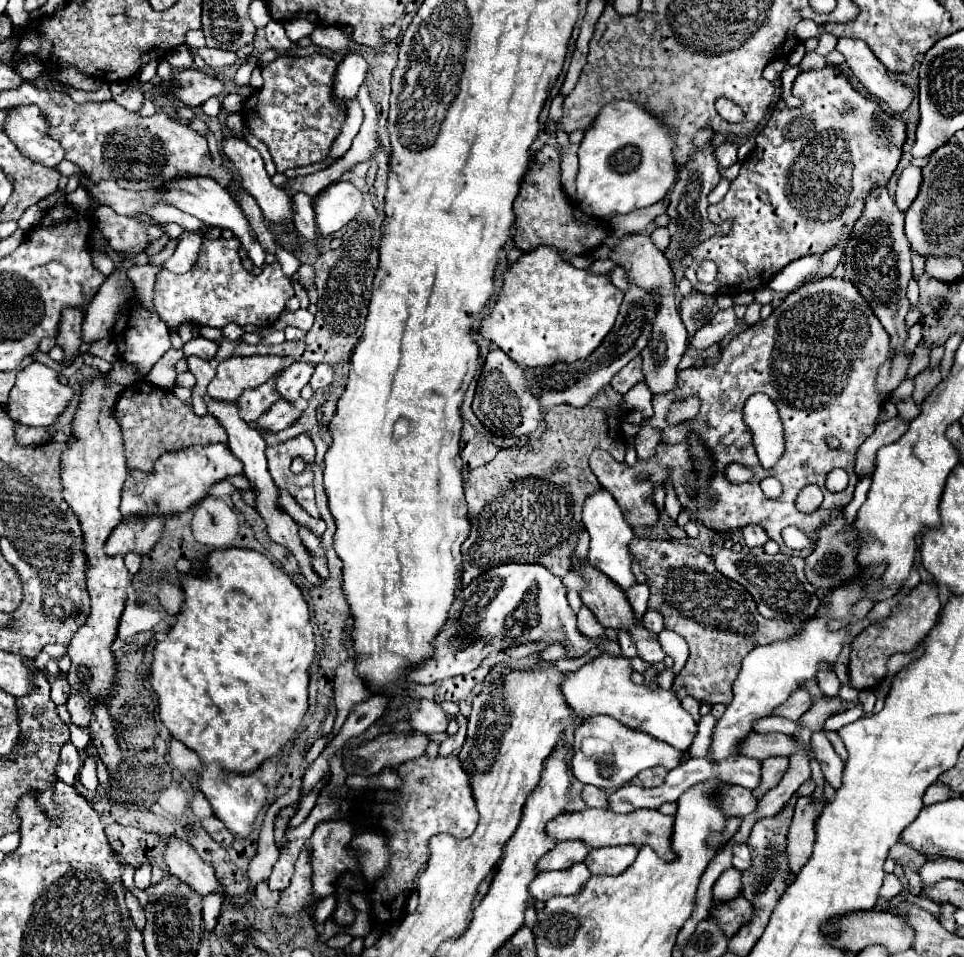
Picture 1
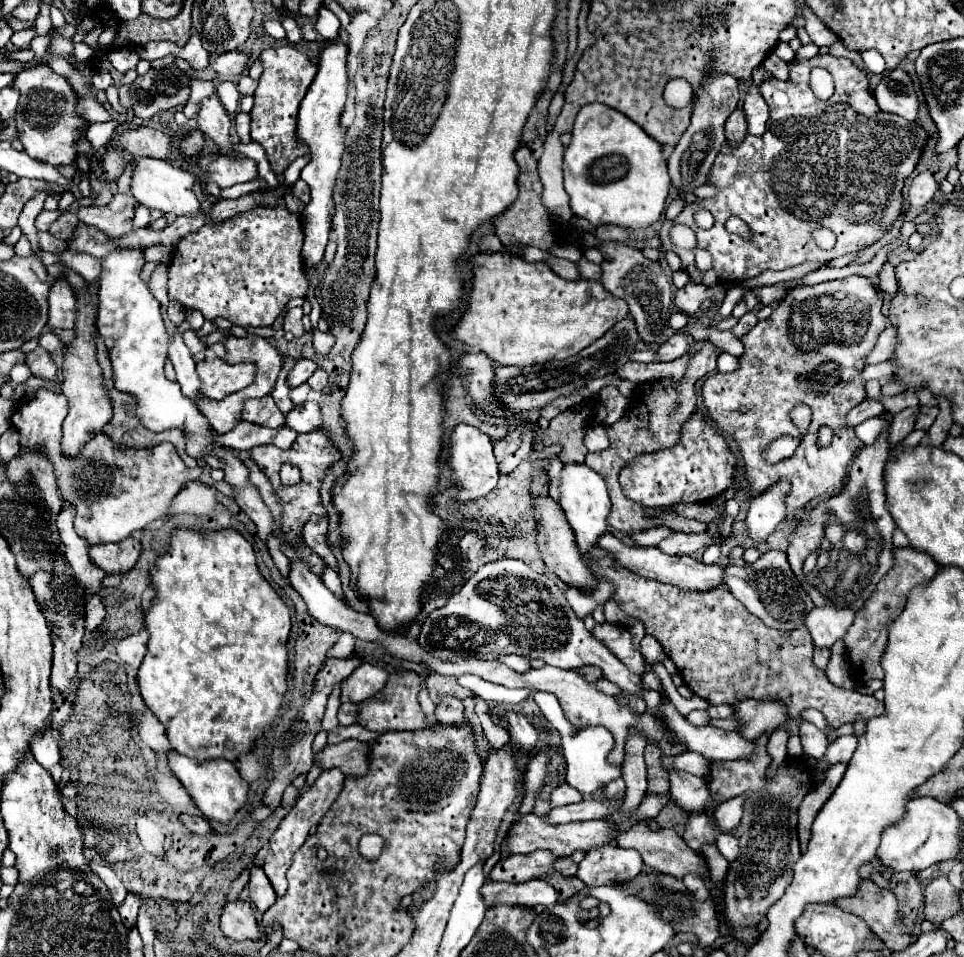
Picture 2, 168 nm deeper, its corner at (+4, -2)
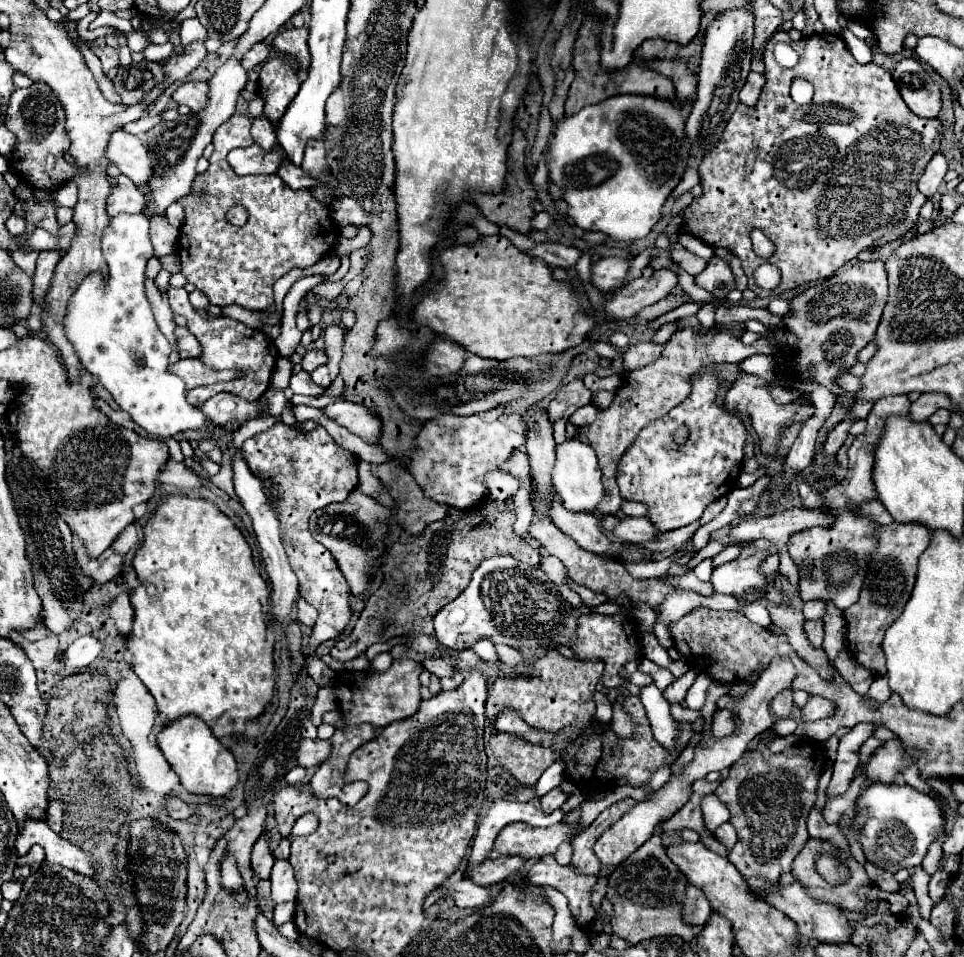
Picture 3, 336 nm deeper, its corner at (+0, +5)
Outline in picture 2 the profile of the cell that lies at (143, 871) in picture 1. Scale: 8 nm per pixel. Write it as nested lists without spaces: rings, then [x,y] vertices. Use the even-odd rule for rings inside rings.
[[[129,893],[129,895],[125,897],[125,901],[117,907],[117,911],[121,913],[121,919],[125,921],[127,931],[133,929],[133,927],[137,927],[139,907],[141,907],[141,897],[139,897],[139,895],[133,895],[133,893]]]

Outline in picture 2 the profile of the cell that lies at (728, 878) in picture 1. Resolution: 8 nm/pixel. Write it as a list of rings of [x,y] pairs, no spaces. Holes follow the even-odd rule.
[[[705,843],[705,845],[701,847],[701,853],[707,857],[707,863],[709,863],[709,873],[711,873],[713,881],[723,883],[723,877],[725,877],[727,869],[729,869],[729,863],[725,861],[725,857],[721,857],[719,849],[717,849],[715,845],[711,845],[711,843]]]

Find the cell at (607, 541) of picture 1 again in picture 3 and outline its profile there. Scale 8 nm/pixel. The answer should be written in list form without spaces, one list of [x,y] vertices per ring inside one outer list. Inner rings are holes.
[[[567,438],[567,442],[559,444],[557,460],[555,460],[555,468],[553,468],[553,484],[567,510],[593,514],[597,510],[597,504],[605,498],[605,488],[601,484],[601,470],[597,464],[595,450],[589,444],[583,444],[573,438]]]

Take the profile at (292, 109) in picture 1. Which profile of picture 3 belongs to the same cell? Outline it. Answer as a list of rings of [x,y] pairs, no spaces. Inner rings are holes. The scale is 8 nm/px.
[[[275,54],[269,58],[259,72],[259,96],[265,100],[265,114],[269,122],[279,124],[287,106],[295,98],[301,86],[297,68],[289,58]]]

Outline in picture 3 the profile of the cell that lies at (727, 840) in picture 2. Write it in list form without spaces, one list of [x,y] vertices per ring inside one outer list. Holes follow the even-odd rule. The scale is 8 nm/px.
[[[729,822],[721,824],[721,826],[715,830],[715,838],[717,838],[727,850],[731,850],[731,848],[735,846],[735,842],[737,842],[737,834],[735,834],[735,830],[733,830],[733,826],[731,826]]]

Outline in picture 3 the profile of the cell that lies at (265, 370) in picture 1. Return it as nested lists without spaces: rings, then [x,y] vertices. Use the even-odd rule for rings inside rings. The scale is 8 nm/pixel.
[[[199,358],[179,360],[177,364],[171,364],[169,370],[173,370],[177,376],[181,376],[189,390],[197,388],[197,386],[209,386],[209,384],[217,384],[223,380],[235,380],[235,378],[243,376],[237,370],[213,370],[207,364],[203,364]]]

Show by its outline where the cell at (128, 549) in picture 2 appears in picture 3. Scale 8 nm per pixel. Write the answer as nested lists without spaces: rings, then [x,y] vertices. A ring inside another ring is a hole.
[[[75,546],[75,554],[77,554],[81,570],[85,570],[85,574],[89,574],[97,584],[105,584],[113,580],[115,576],[119,576],[125,562],[125,556],[117,554],[113,548],[105,550],[105,554],[101,554],[99,558],[89,558],[85,546],[81,548]]]

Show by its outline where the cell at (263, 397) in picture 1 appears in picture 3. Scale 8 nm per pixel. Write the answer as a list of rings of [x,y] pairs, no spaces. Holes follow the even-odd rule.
[[[169,288],[167,290],[169,296],[169,304],[173,306],[175,314],[183,314],[187,318],[187,328],[197,336],[197,340],[201,342],[201,360],[215,368],[215,370],[223,370],[223,368],[235,368],[235,370],[245,370],[247,376],[241,380],[231,380],[231,382],[219,382],[213,386],[201,386],[201,388],[193,388],[189,390],[187,398],[193,406],[201,406],[201,402],[207,402],[211,396],[215,396],[217,392],[231,392],[237,394],[245,400],[257,400],[259,396],[263,396],[269,388],[269,380],[271,380],[271,372],[275,366],[275,360],[279,356],[273,340],[261,332],[261,330],[253,330],[247,328],[243,322],[237,322],[233,318],[227,316],[219,316],[219,318],[203,318],[199,316],[199,312],[189,304],[189,294],[185,288]]]

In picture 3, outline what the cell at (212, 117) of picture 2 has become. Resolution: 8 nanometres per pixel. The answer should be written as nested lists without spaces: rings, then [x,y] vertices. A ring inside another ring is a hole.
[[[185,82],[173,92],[173,100],[177,104],[187,104],[193,112],[201,112],[207,108],[207,82]]]

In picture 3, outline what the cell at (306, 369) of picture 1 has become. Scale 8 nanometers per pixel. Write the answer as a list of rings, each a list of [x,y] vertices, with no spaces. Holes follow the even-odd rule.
[[[309,350],[303,360],[301,360],[301,366],[305,372],[313,372],[317,366],[325,364],[327,362],[327,356],[323,354],[323,350]]]

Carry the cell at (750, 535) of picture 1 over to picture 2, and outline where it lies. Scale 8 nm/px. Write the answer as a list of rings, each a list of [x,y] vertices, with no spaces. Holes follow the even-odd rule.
[[[789,481],[771,485],[765,493],[751,501],[747,527],[749,537],[755,541],[765,541],[775,527],[785,519],[785,497],[789,497]]]

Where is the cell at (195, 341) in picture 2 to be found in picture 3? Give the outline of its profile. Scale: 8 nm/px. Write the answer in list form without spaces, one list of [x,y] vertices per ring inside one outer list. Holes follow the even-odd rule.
[[[187,326],[177,328],[177,346],[181,358],[195,358],[201,354],[201,344],[199,340],[187,330]]]

